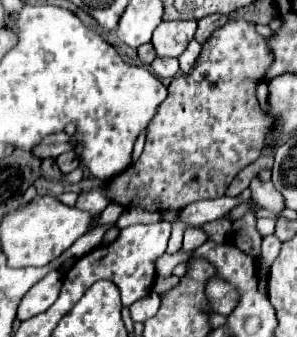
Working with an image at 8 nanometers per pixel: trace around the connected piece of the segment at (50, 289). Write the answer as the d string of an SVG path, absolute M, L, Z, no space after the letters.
M53 270L43 280L39 280L21 300L17 310L19 320L27 320L31 316L45 312L57 300L61 286L63 286L63 274L59 270Z

